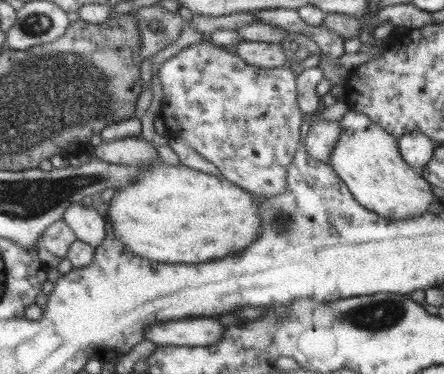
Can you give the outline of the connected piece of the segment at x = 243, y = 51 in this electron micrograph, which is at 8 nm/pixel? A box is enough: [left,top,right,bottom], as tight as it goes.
[236,40,288,69]

